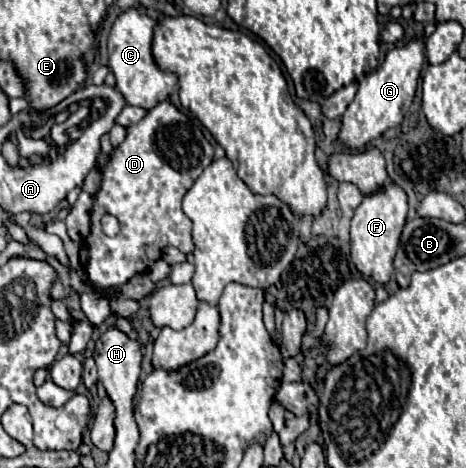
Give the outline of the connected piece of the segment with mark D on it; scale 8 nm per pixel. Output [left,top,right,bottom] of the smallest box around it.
[84,100,214,288]

